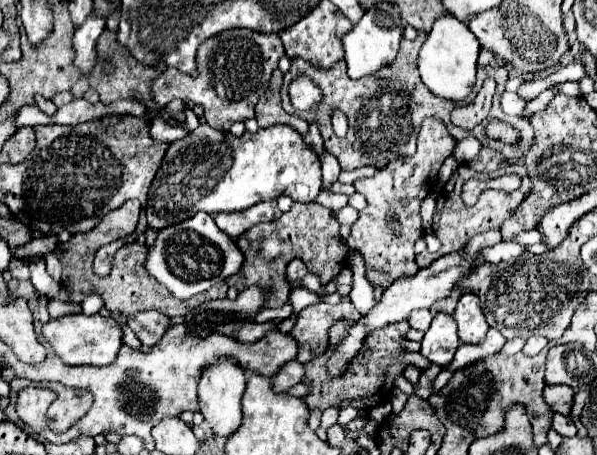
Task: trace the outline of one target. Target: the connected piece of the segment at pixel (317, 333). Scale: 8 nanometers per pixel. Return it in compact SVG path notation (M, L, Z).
M342 297L338 305L310 305L296 315L296 325L292 327L292 337L298 341L298 363L312 361L322 355L328 347L328 331L338 321L360 319L360 313L352 305L350 297Z

